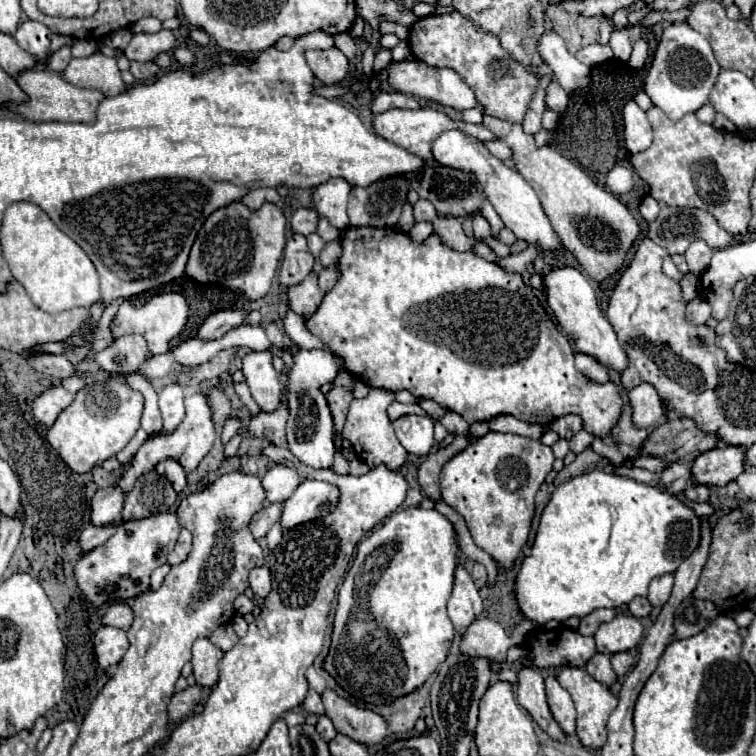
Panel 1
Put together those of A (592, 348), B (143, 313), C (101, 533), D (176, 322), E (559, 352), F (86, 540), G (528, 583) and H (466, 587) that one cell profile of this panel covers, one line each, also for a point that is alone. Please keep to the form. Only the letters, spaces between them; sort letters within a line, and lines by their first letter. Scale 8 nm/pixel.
A
B D
C F
E
G
H

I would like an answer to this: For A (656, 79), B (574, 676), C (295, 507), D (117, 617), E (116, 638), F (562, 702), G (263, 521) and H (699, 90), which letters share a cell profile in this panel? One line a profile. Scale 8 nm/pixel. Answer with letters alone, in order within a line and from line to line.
A H
B
C
D
E
F
G

